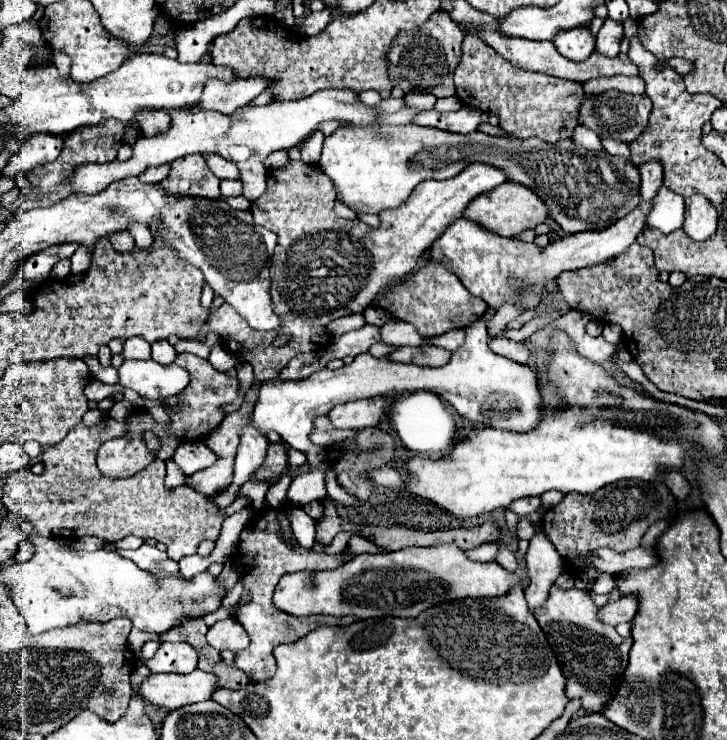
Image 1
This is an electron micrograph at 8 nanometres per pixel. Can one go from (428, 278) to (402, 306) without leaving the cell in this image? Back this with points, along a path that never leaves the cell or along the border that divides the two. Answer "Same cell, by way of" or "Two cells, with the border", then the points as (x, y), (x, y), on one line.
Same cell, by way of (404, 298)

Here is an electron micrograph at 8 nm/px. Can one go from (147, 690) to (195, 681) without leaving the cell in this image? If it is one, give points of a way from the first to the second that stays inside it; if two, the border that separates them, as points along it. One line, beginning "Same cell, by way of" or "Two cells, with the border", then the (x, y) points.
Same cell, by way of (184, 691)

